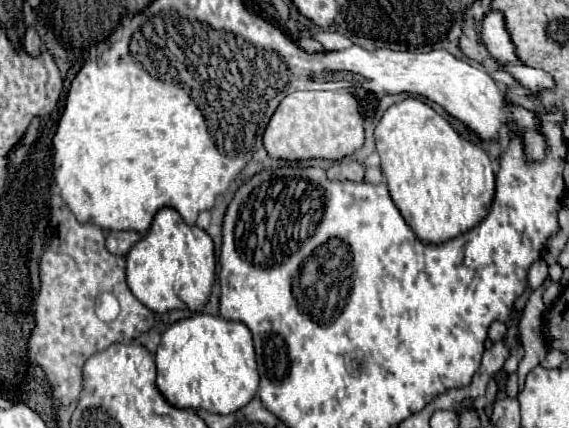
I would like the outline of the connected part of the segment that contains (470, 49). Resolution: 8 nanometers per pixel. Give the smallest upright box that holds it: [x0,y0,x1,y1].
[460,19,498,71]

